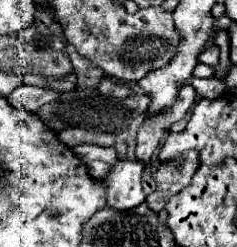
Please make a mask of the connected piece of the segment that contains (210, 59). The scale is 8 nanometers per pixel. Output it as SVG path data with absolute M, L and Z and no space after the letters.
M211 46L211 48L203 50L199 54L199 62L207 64L207 66L217 66L217 62L219 62L219 48L217 46Z

